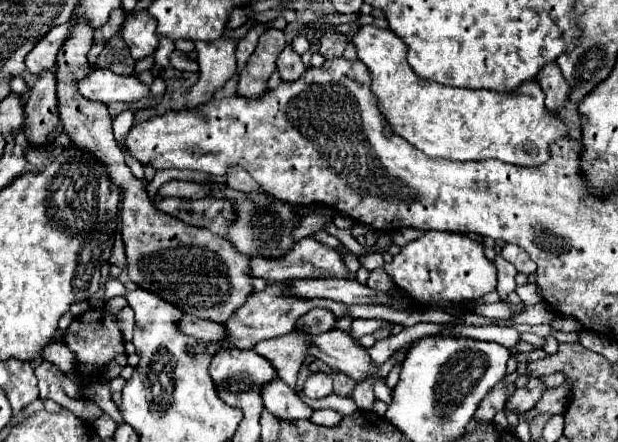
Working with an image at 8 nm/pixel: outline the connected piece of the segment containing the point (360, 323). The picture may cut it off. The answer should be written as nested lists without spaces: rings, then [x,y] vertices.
[[[354,319],[352,321],[352,335],[356,339],[360,339],[362,335],[374,333],[374,329],[378,329],[378,325],[382,325],[384,319]]]

